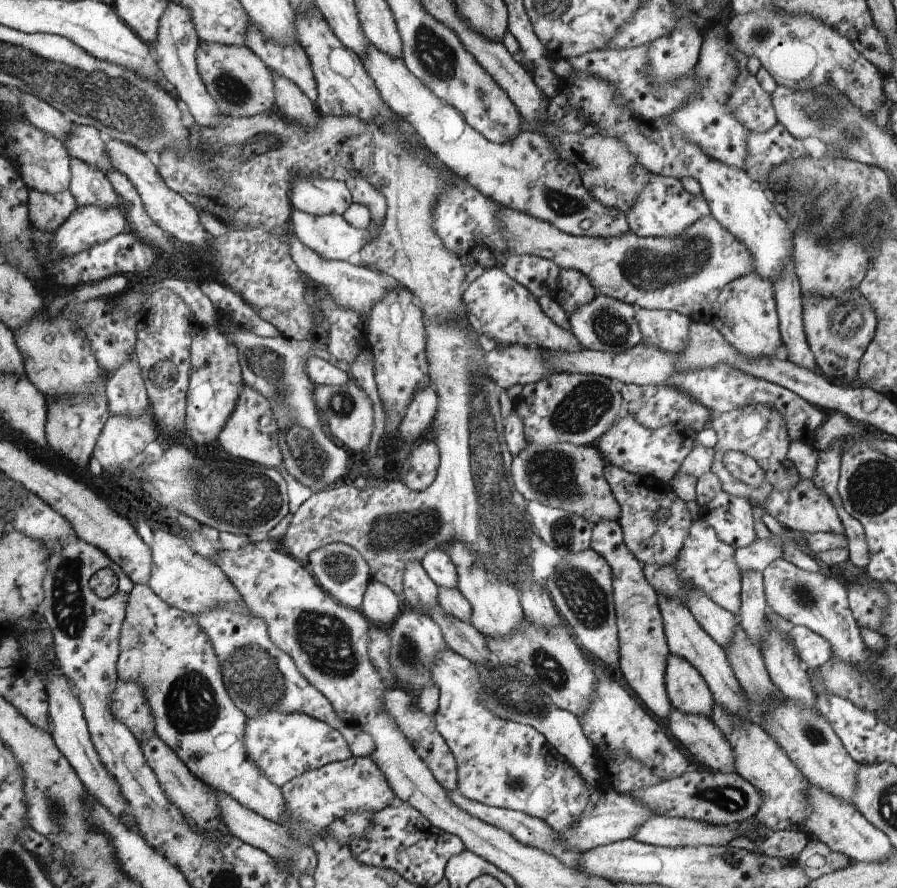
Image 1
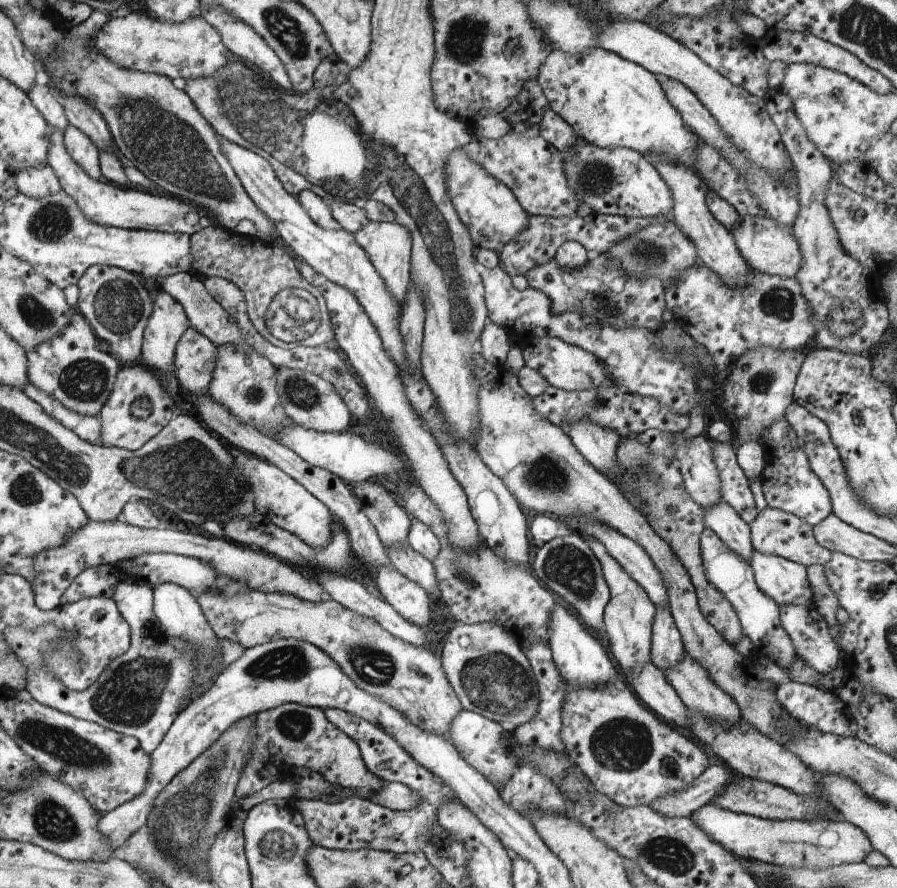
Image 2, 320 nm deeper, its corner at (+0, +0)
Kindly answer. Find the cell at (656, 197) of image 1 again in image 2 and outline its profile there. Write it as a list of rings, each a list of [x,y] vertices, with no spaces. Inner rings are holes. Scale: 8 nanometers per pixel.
[[[580,138],[575,148],[564,151],[562,156],[565,156],[565,171],[570,188],[576,192],[578,202],[586,202],[594,213],[625,217],[653,217],[672,213],[672,190],[665,183],[658,168],[637,150],[628,147],[597,147]]]

